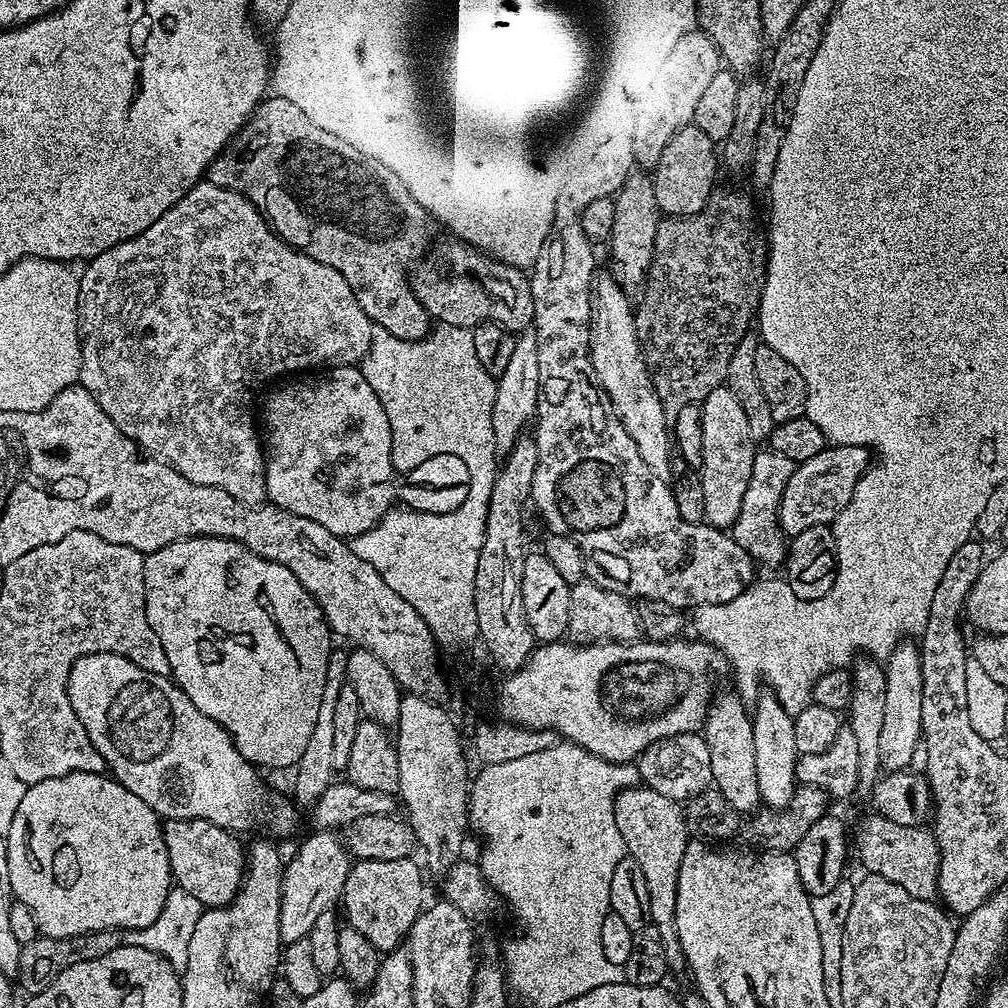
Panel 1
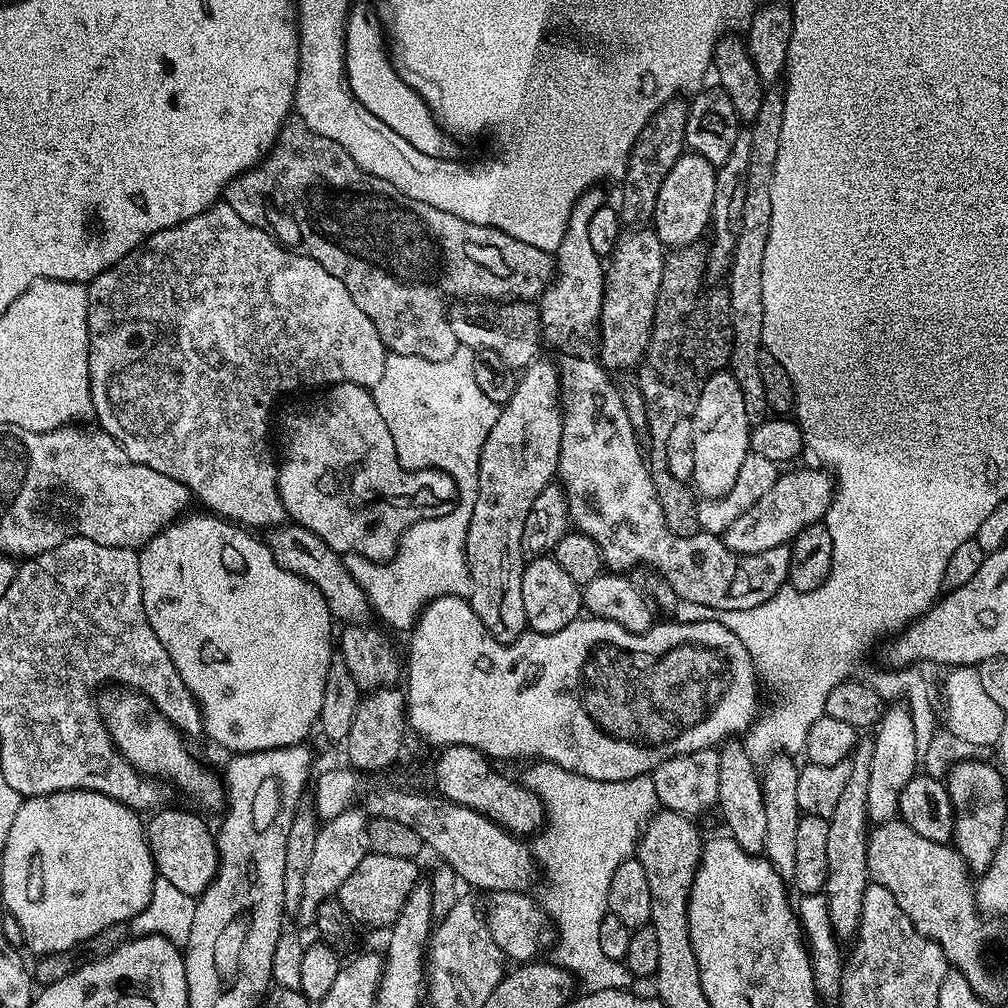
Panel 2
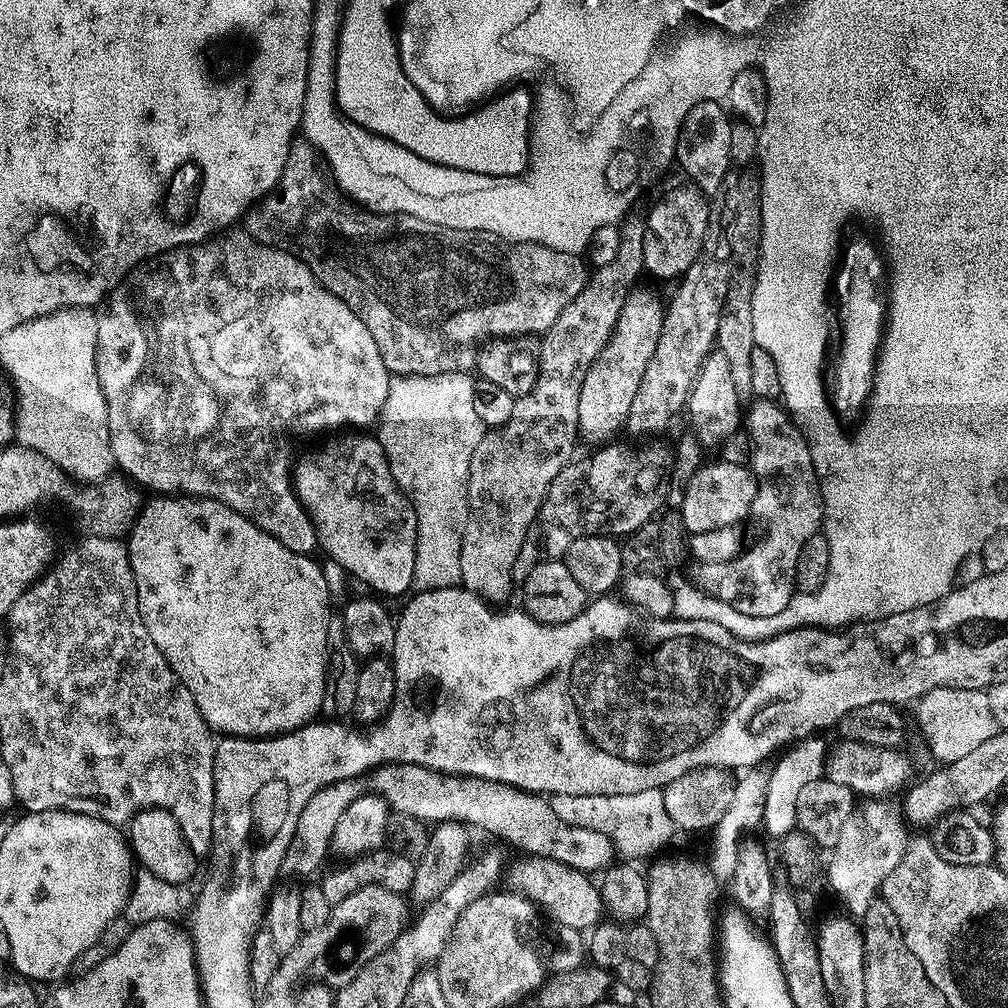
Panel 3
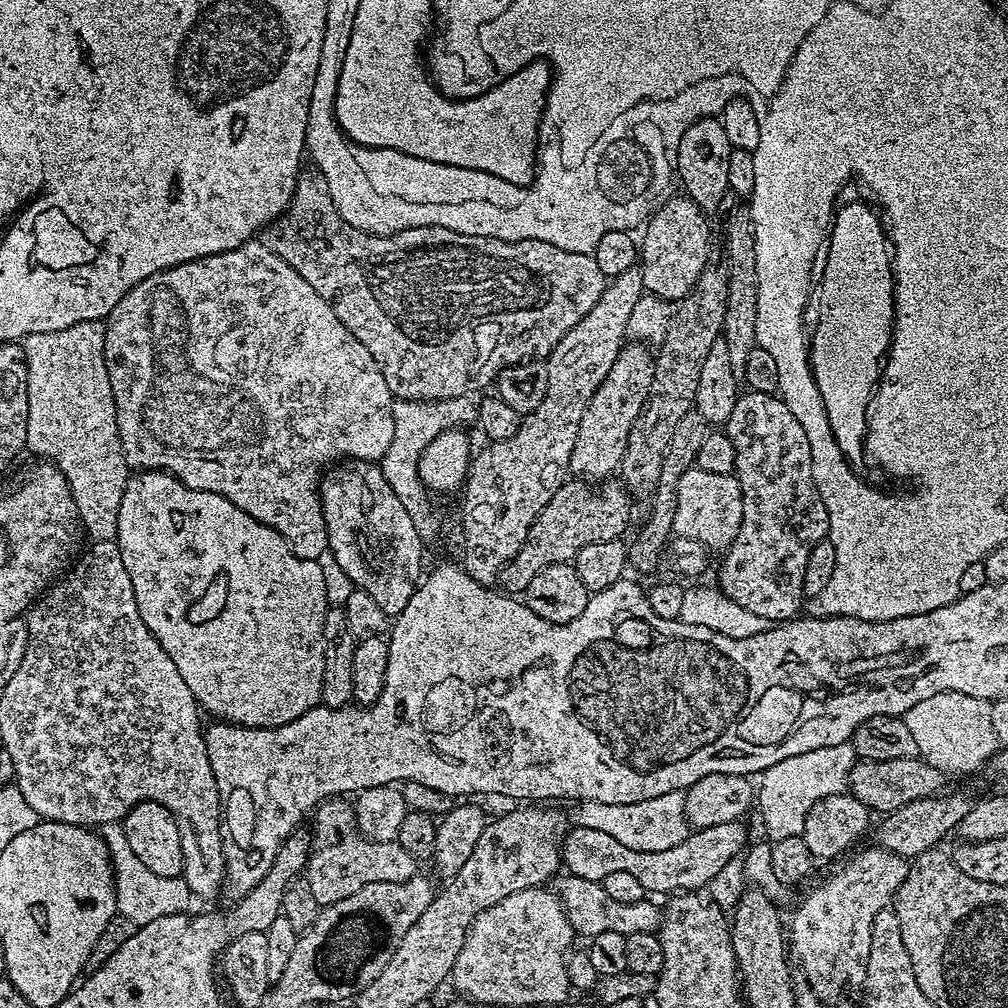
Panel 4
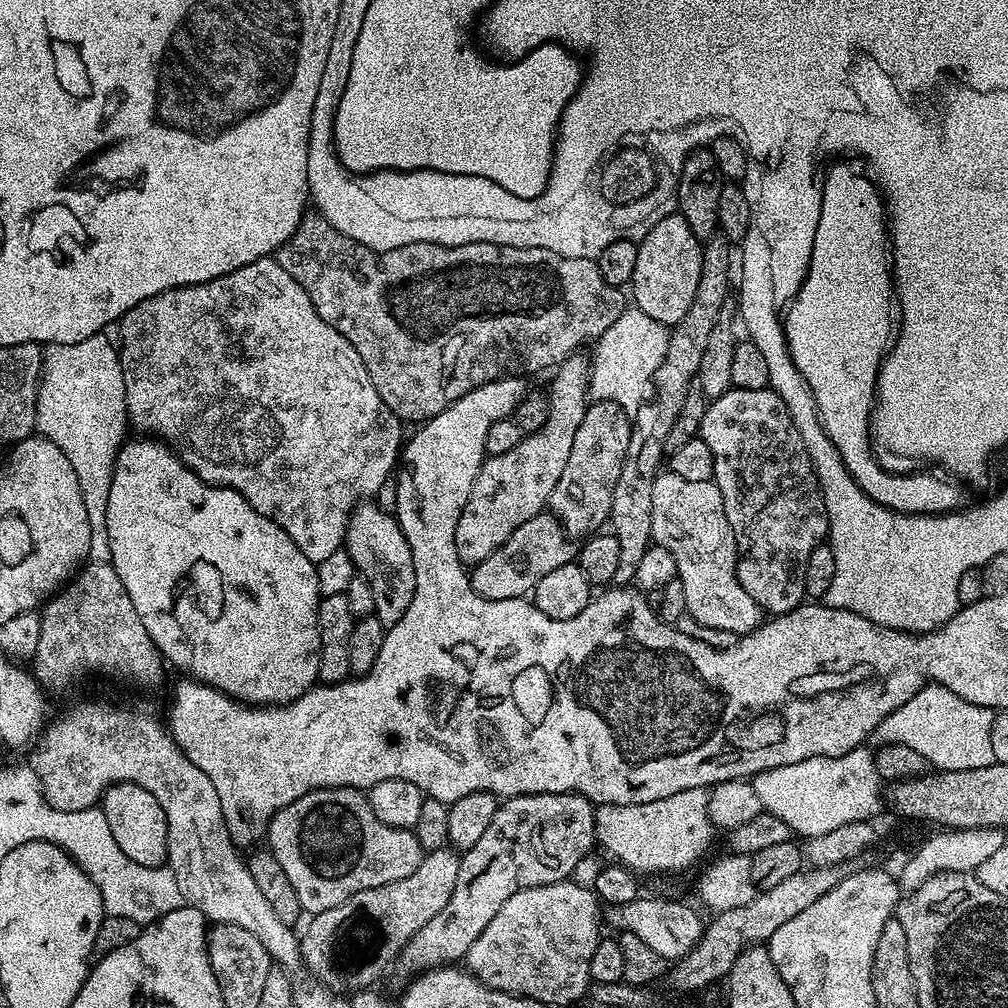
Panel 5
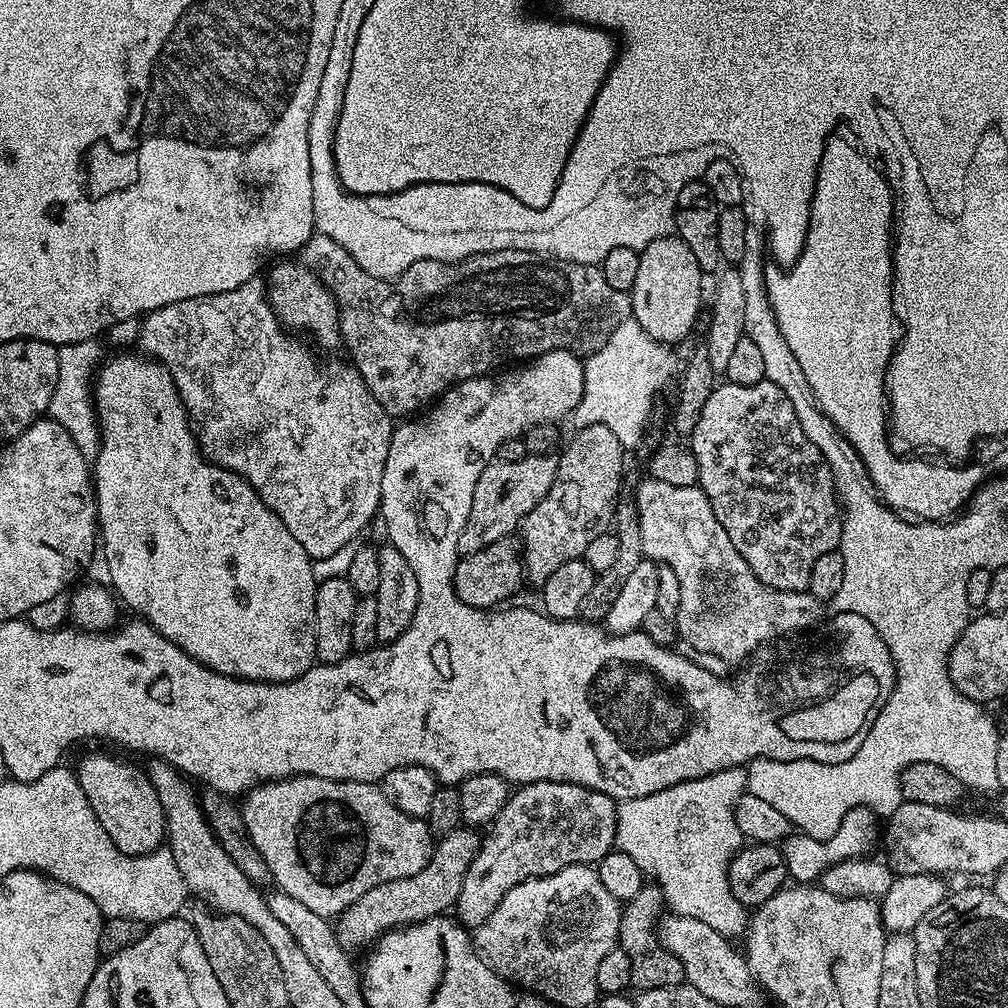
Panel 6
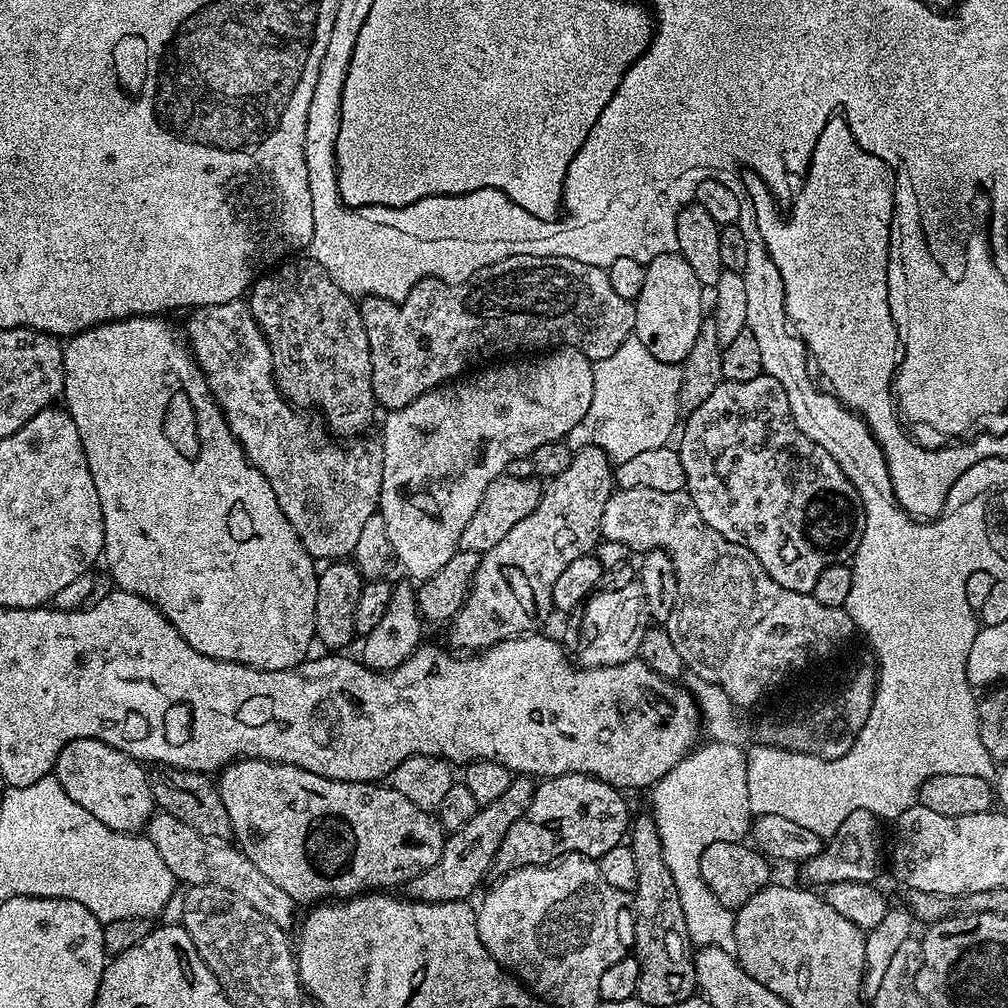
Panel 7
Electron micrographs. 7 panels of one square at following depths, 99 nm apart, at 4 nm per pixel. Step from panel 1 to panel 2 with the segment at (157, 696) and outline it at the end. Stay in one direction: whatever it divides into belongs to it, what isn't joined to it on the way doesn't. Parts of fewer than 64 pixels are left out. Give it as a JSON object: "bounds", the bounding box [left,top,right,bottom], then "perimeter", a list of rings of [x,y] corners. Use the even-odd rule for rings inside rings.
{"bounds":[98,686,226,809],"perimeter":[[[112,686],[98,703],[112,742],[141,776],[150,776],[165,785],[173,784],[184,796],[189,796],[195,807],[223,809],[226,789],[223,779],[216,776],[188,749],[189,741],[156,709],[148,697],[127,686]]]}

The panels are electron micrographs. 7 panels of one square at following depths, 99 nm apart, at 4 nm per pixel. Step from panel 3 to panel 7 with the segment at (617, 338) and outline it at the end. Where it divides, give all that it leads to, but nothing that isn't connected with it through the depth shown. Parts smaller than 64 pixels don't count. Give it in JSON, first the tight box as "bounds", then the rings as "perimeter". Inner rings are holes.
{"bounds":[447,447,614,654],"perimeter":[[[593,447],[573,451],[572,461],[566,470],[543,485],[538,506],[534,506],[534,510],[530,510],[522,522],[517,522],[510,529],[510,534],[498,542],[498,546],[481,555],[478,570],[468,585],[468,596],[458,614],[447,625],[449,646],[465,648],[465,653],[476,654],[511,636],[535,633],[539,629],[536,627],[548,615],[553,615],[554,581],[560,577],[562,570],[566,570],[566,566],[570,566],[570,562],[574,562],[574,558],[589,555],[601,539],[602,510],[606,510],[606,502],[612,497],[613,491],[614,464],[607,453]]]}

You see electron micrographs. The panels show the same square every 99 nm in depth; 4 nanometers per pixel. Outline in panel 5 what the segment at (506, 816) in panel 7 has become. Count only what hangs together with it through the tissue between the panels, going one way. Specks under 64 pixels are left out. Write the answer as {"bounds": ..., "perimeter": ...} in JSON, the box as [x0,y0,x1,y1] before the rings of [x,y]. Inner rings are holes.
{"bounds":[299,846,461,994],"perimeter":[[[445,846],[425,852],[418,870],[401,878],[398,882],[386,882],[386,886],[374,886],[370,890],[362,890],[354,894],[342,906],[334,906],[334,910],[322,910],[311,917],[312,920],[304,928],[304,933],[299,933],[300,959],[305,969],[309,968],[311,979],[321,983],[325,988],[337,994],[354,993],[361,988],[371,988],[377,982],[376,979],[388,968],[388,963],[395,961],[400,951],[450,902],[450,894],[454,894],[454,882],[458,882],[458,866],[461,853]]]}

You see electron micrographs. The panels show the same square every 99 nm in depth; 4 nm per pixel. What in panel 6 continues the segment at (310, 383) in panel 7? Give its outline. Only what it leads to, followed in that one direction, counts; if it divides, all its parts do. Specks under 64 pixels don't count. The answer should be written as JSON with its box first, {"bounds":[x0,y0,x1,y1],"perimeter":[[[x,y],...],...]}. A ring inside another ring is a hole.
{"bounds":[266,262,340,348],"perimeter":[[[288,262],[273,263],[272,273],[266,276],[268,304],[281,325],[293,333],[309,332],[324,348],[340,348],[340,311],[330,290],[317,278],[315,272],[304,267],[303,263],[284,263]]]}

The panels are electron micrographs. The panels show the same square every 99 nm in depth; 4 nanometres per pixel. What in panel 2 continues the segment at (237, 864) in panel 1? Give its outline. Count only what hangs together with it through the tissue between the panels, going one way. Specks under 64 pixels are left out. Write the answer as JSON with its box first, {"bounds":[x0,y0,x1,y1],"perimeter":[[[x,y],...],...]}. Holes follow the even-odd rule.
{"bounds":[146,808,220,898],"perimeter":[[[164,808],[151,813],[152,821],[146,824],[150,854],[156,863],[159,879],[178,886],[182,894],[197,898],[204,893],[216,877],[220,865],[220,855],[216,849],[213,829],[195,811],[183,812],[180,808]]]}

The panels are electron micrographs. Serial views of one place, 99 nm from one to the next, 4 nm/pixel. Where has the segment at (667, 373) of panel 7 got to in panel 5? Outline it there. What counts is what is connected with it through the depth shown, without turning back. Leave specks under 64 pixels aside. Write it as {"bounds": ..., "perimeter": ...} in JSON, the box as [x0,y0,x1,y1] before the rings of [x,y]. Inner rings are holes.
{"bounds":[589,306,669,412],"perimeter":[[[635,306],[625,307],[624,312],[615,319],[609,330],[603,332],[593,347],[589,365],[589,395],[595,400],[613,401],[625,411],[634,412],[641,404],[651,399],[655,388],[653,378],[656,376],[658,366],[666,354],[668,345],[669,327],[645,314]]]}

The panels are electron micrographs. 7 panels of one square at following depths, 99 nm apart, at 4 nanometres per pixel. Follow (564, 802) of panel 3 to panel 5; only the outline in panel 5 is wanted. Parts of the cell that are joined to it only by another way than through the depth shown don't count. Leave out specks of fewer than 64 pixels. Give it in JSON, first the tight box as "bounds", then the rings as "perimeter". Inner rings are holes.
{"bounds":[596,788,714,872],"perimeter":[[[702,788],[682,790],[670,798],[645,804],[601,804],[596,808],[596,838],[604,848],[656,848],[660,872],[680,872],[696,864],[712,844],[714,829],[708,813],[708,792]]]}

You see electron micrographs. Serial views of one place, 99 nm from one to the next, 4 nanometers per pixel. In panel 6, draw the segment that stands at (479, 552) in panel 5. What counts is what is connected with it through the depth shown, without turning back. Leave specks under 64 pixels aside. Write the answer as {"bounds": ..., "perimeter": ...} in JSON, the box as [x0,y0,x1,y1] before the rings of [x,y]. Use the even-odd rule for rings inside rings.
{"bounds":[458,455,556,556],"perimeter":[[[526,455],[518,458],[518,462],[502,462],[497,459],[488,464],[486,470],[478,478],[478,486],[474,486],[474,502],[470,502],[470,518],[466,518],[466,526],[458,534],[458,550],[460,556],[469,556],[482,550],[488,544],[502,539],[503,536],[515,533],[520,522],[554,486],[556,473],[555,455]]]}

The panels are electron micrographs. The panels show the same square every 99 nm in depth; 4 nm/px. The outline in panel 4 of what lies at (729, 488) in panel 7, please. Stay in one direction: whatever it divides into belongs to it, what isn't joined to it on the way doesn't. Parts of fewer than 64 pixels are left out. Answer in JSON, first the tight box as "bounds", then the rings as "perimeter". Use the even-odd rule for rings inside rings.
{"bounds":[718,390,828,622],"perimeter":[[[751,390],[745,393],[745,396],[743,393],[736,397],[734,408],[730,410],[726,421],[726,433],[736,455],[735,471],[748,472],[742,476],[742,487],[747,495],[742,506],[742,526],[733,538],[732,545],[723,553],[718,588],[738,602],[738,606],[750,610],[750,614],[758,614],[769,622],[783,622],[793,619],[805,603],[802,574],[806,574],[806,558],[810,558],[810,550],[814,545],[827,537],[828,515],[818,494],[818,486],[814,486],[810,442],[806,442],[806,434],[798,418],[790,414],[779,395]]]}

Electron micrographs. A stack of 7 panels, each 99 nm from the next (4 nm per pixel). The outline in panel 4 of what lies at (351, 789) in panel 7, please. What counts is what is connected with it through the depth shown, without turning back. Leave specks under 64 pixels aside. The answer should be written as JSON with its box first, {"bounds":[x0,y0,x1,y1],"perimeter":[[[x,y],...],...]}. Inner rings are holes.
{"bounds":[306,798,418,906],"perimeter":[[[331,798],[314,809],[316,821],[310,827],[312,851],[308,854],[306,879],[321,906],[342,902],[350,894],[358,894],[370,882],[406,882],[417,875],[418,862],[395,840],[374,842],[360,833],[356,826],[356,810],[347,799]]]}

